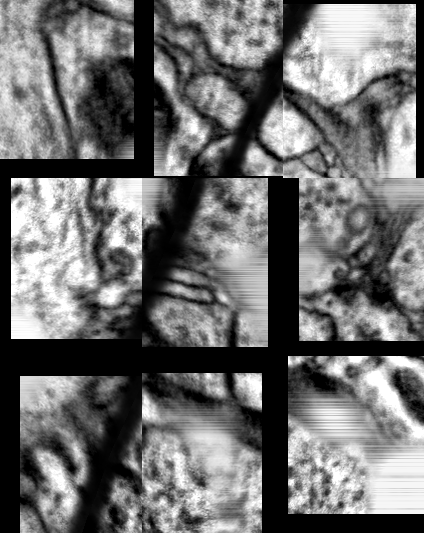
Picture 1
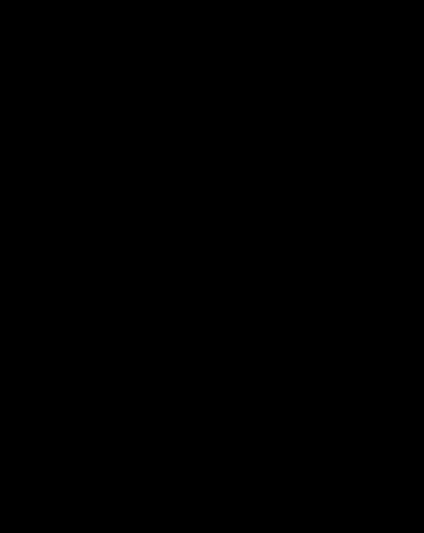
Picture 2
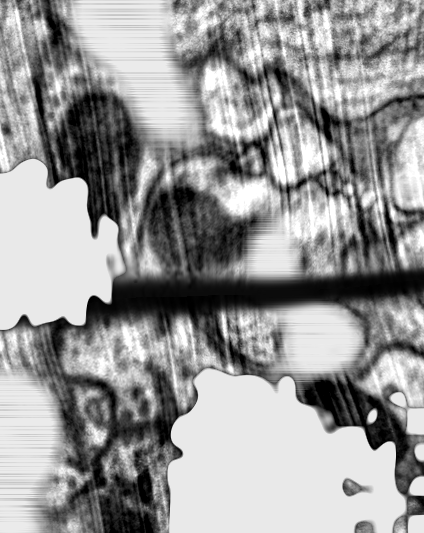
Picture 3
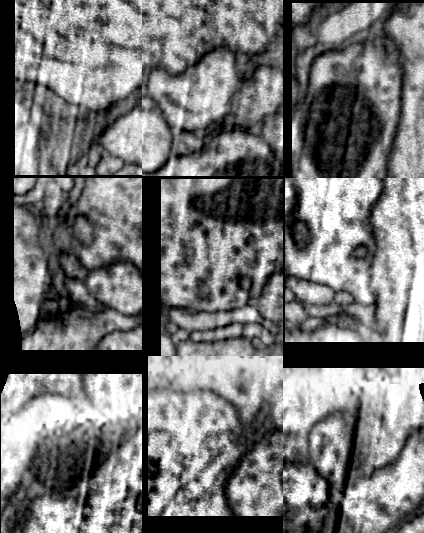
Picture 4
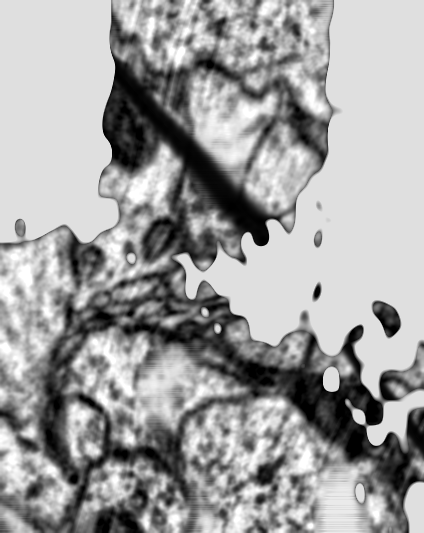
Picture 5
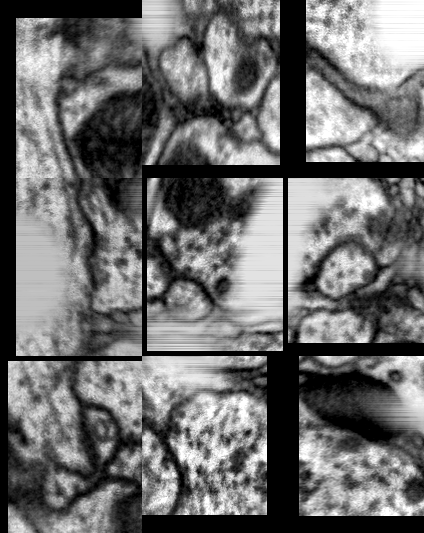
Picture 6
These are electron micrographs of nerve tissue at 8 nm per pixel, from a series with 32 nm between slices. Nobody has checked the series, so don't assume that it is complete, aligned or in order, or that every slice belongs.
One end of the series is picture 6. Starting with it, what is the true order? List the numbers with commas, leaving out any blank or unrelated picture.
6, 3, 4, 5, 1

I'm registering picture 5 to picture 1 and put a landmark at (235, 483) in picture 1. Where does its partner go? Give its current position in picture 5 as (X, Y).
(277, 444)

